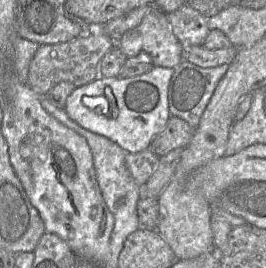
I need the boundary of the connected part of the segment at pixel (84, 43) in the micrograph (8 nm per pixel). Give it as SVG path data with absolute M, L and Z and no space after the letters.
M99 31L84 32L65 43L41 44L30 62L27 85L40 96L60 82L83 86L99 76L99 62L114 45L115 39Z

